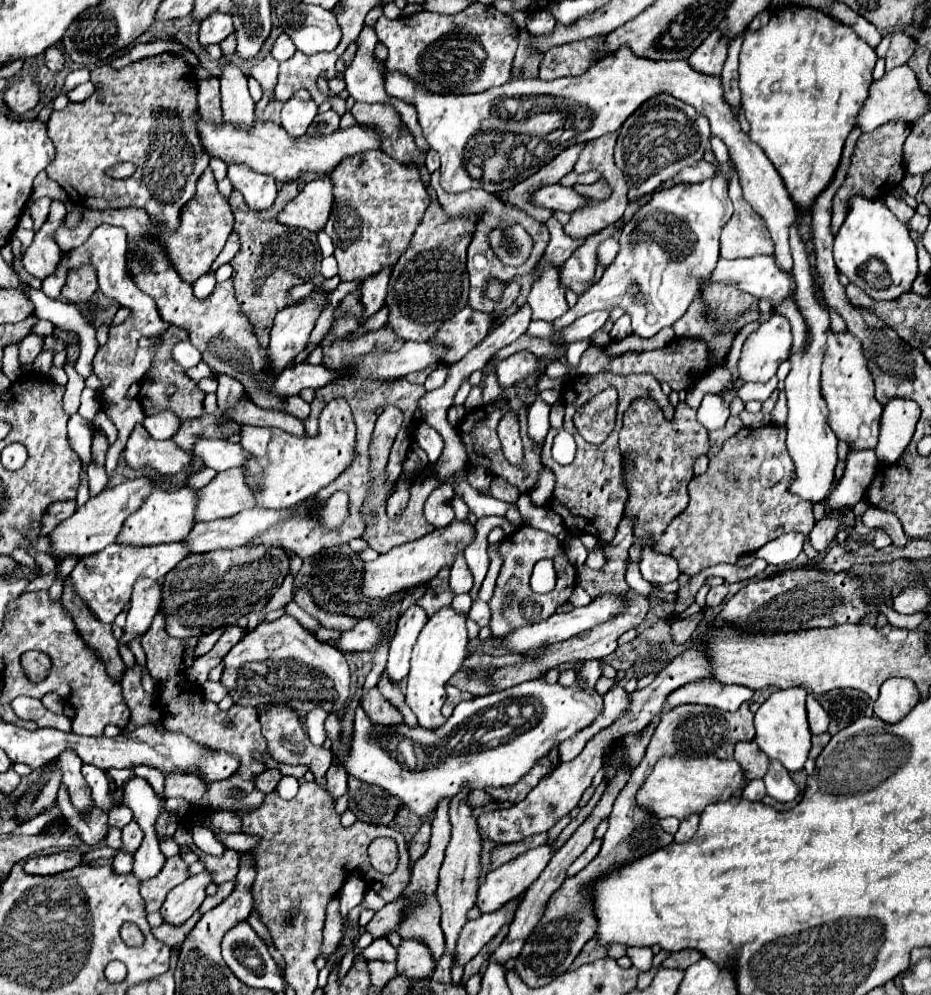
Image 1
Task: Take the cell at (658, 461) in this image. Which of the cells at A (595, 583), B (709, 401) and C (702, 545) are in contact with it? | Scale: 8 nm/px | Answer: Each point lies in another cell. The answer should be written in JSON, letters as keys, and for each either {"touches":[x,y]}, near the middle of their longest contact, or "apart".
{"A":{"touches":[632,537]},"B":{"touches":[700,422]},"C":{"touches":[678,514]}}

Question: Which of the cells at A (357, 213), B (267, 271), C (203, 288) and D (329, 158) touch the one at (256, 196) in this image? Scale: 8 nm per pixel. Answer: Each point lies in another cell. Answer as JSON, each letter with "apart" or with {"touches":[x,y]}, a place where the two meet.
{"A":"apart","B":{"touches":[248,205]},"C":"apart","D":{"touches":[253,169]}}

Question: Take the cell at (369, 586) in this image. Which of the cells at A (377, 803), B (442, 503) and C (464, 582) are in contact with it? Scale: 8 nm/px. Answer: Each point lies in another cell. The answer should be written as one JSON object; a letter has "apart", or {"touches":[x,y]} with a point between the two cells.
{"A":"apart","B":{"touches":[445,525]},"C":{"touches":[454,560]}}

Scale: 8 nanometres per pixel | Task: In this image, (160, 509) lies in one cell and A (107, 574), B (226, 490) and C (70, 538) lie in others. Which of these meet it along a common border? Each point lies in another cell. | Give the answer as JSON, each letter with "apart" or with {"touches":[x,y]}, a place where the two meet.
{"A":{"touches":[149,545]},"B":{"touches":[196,506]},"C":{"touches":[134,513]}}

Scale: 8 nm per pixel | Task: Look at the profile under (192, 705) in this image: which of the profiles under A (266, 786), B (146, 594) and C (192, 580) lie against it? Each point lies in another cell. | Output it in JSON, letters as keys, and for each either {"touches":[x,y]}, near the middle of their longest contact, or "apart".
{"A":{"touches":[256,784]},"B":{"touches":[150,622]},"C":{"touches":[173,635]}}

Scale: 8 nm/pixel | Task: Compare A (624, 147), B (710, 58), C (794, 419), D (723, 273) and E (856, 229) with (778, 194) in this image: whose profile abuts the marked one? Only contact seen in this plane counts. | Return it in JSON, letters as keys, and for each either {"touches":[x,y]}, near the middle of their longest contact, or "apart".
{"A":{"touches":[678,99]},"B":{"touches":[700,71]},"C":{"touches":[789,245]},"D":{"touches":[779,264]},"E":"apart"}

